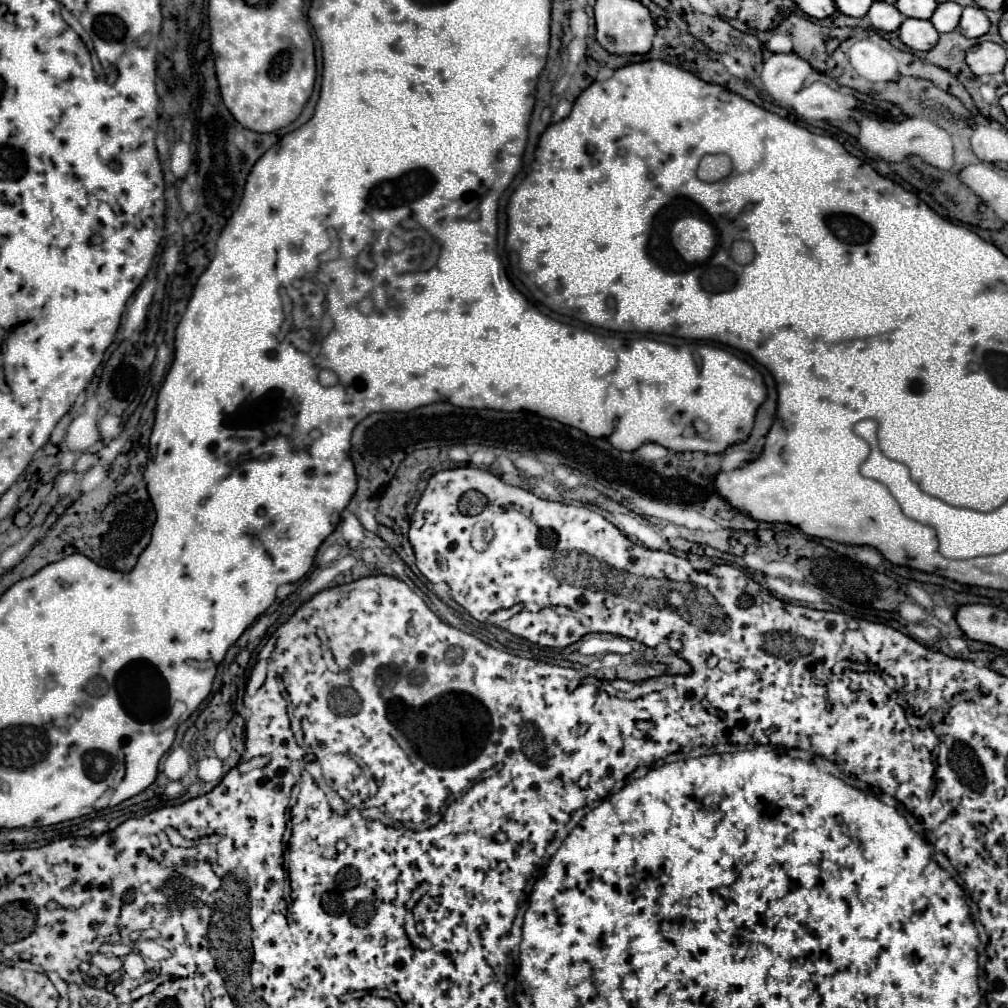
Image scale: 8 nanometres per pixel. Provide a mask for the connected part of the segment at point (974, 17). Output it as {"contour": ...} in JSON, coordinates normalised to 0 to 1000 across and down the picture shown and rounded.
{"contour":[[[957,7],[951,23],[951,31],[957,37],[973,37],[981,31],[981,19],[973,7]]]}

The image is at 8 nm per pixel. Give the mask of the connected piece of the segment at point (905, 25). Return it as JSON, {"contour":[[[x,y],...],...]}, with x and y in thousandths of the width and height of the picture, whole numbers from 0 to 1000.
{"contour":[[[898,19],[892,27],[892,39],[908,51],[924,51],[930,45],[932,33],[918,19]]]}

